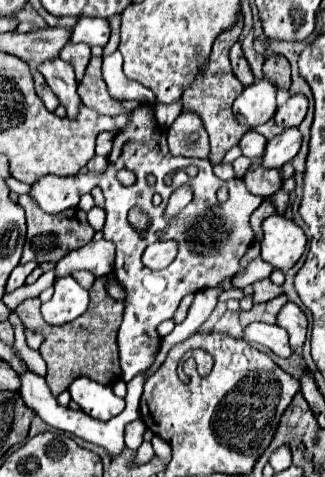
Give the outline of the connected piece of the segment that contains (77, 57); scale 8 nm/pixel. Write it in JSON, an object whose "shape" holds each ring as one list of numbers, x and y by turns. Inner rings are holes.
{"shape":[[66,43,66,45,62,47,62,51,60,51,60,59,66,61,66,63,70,63,70,65,74,67,76,77,78,77,78,81,80,81,82,75,84,75,86,65,88,65,88,61,90,61,90,47,84,45,84,43,78,43,78,45]]}

